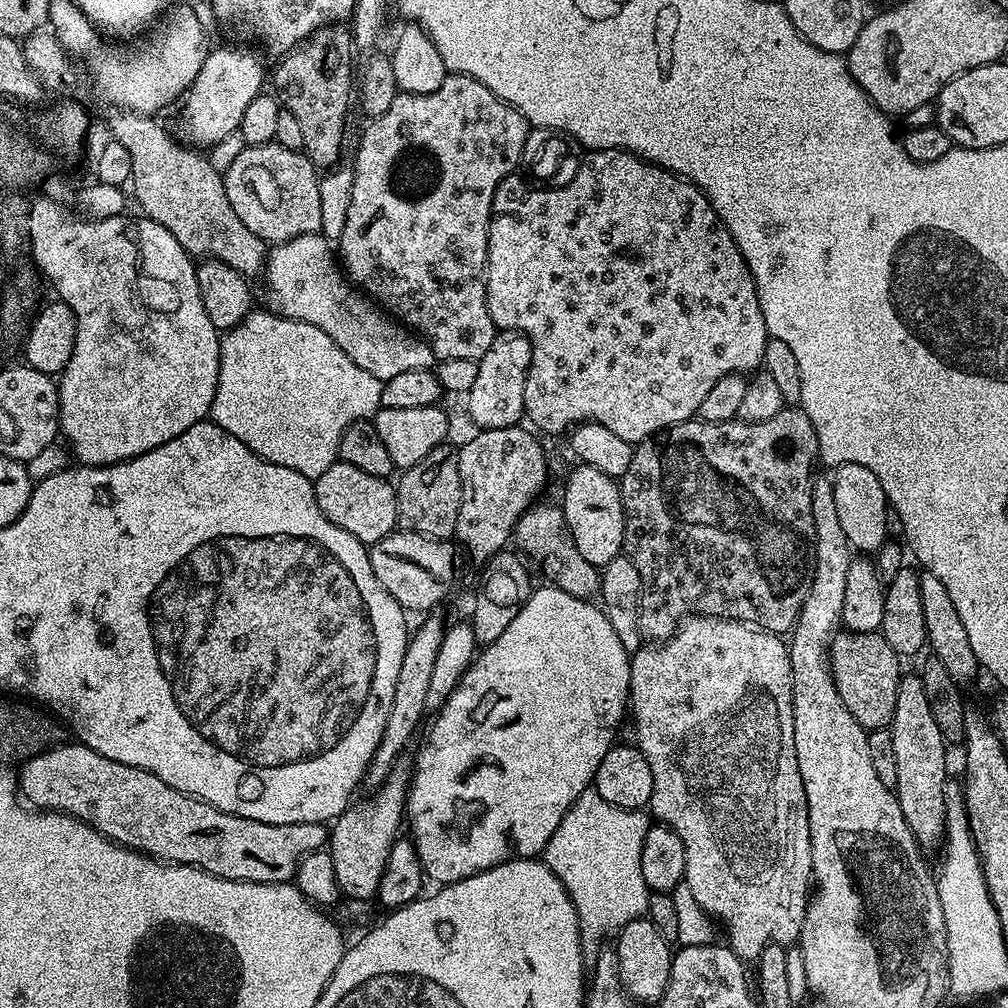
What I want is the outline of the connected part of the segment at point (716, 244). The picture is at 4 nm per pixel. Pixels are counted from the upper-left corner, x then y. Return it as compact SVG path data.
M592 150L589 151L587 155L588 157L581 162L580 169L573 174L572 180L566 181L561 188L544 188L541 192L528 192L525 196L516 196L517 177L515 175L507 176L507 178L501 182L500 189L496 192L496 197L492 203L492 221L488 224L488 263L484 270L484 301L490 310L490 318L496 323L497 329L523 332L532 344L532 364L524 376L524 415L527 423L531 425L537 433L545 434L544 432L549 432L550 435L556 436L559 432L565 431L564 433L567 433L573 426L587 422L606 426L606 430L611 430L613 434L618 434L618 438L622 438L628 444L635 446L639 444L641 440L646 440L650 436L663 433L675 424L681 424L684 420L693 419L700 411L702 398L706 398L706 394L710 394L714 382L726 378L731 372L748 374L753 370L759 369L761 365L763 365L766 342L770 337L766 322L762 318L762 306L758 302L756 283L752 277L752 272L746 266L746 262L742 258L742 254L734 242L734 238L724 229L724 225L720 222L720 217L717 216L716 211L712 209L712 203L704 197L703 192L701 192L692 181L685 180L683 176L675 176L672 172L668 171L667 168L649 164L648 161L640 159L640 157L634 155L632 152Z

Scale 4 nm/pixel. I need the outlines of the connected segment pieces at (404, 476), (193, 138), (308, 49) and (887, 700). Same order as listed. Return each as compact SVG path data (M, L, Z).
M451 443L439 444L422 462L403 469L399 473L400 481L395 481L396 490L396 522L405 532L417 532L423 536L431 536L433 540L448 540L455 533L458 522L458 506L462 506L462 478L458 474L458 462Z
M216 48L209 51L208 57L202 62L202 70L198 70L196 80L189 86L183 97L184 113L180 116L179 139L185 145L196 150L209 150L222 141L226 135L237 131L242 120L242 114L246 114L246 106L254 102L254 98L261 95L264 84L264 68L260 65L255 54L243 52L240 48Z
M343 23L339 24L327 24L326 27L320 28L312 36L307 36L303 44L296 45L287 56L283 57L279 61L280 64L276 68L276 88L278 93L278 99L282 105L283 111L294 114L294 118L298 118L300 129L302 129L302 142L304 143L303 151L306 153L309 160L312 161L312 165L317 170L331 170L341 163L340 155L344 152L344 119L348 116L348 99L353 99L354 96L354 84L352 88L352 44L354 45L354 36L347 27L344 29Z
M840 630L832 638L830 659L832 683L836 685L846 710L854 714L854 718L865 730L889 727L894 718L902 675L901 657L896 655L890 642L886 642L886 638L880 632Z

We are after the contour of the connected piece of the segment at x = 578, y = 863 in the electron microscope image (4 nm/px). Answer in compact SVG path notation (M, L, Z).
M590 786L584 791L576 801L570 806L570 810L562 818L562 822L558 822L558 830L554 830L554 834L550 838L550 842L544 847L542 853L543 863L547 864L548 869L555 874L562 882L562 886L568 891L568 896L572 900L572 905L576 911L576 917L580 920L580 945L584 948L585 965L592 966L596 963L596 953L600 951L604 940L608 935L619 933L620 929L625 928L631 920L639 920L648 911L648 897L650 895L649 888L644 878L642 878L642 848L646 834L650 827L650 820L647 815L644 817L643 811L635 808L619 808L610 802L606 802L606 798L602 798L602 794L598 794L595 787Z

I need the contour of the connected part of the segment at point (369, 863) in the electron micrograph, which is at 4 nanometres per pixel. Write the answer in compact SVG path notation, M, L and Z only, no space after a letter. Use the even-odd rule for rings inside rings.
M397 766L365 804L348 807L331 825L326 848L332 854L334 878L347 899L371 900L375 897L378 882L382 882L382 870L386 870L386 858L390 858L390 850L401 835L400 823L406 820L409 791L409 769L407 772L403 766Z

